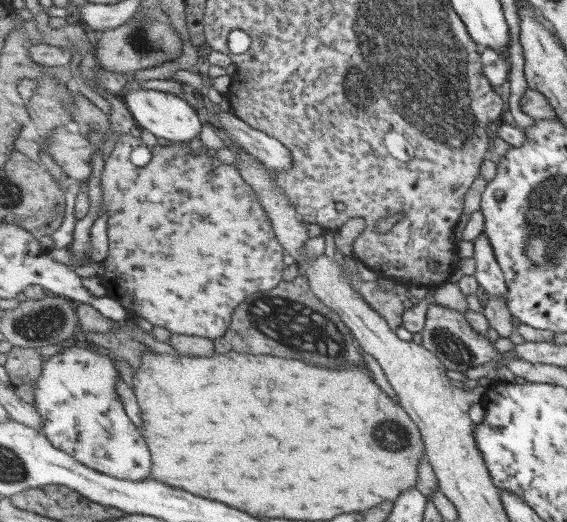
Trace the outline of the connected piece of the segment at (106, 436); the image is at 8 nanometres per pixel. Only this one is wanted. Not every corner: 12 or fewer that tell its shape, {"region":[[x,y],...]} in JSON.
{"region":[[81,339],[45,360],[35,408],[53,446],[145,481],[151,452],[110,355]]}

